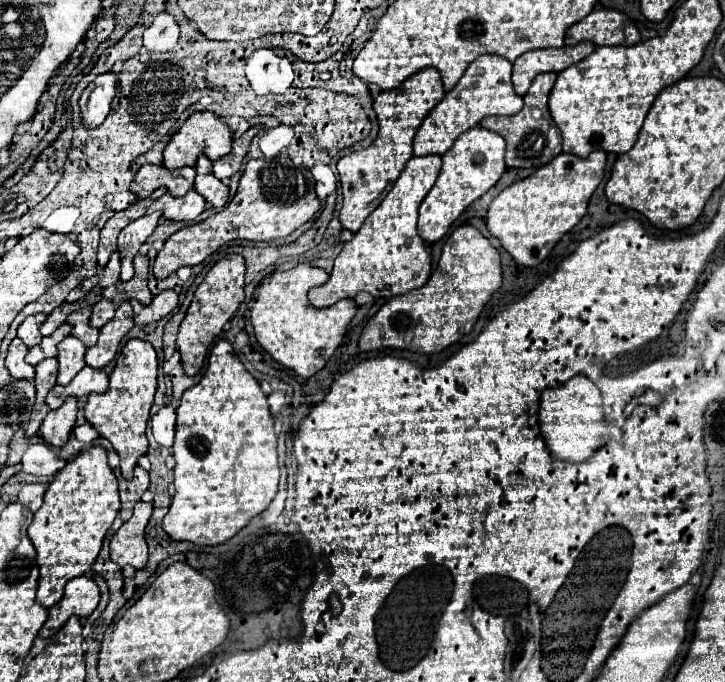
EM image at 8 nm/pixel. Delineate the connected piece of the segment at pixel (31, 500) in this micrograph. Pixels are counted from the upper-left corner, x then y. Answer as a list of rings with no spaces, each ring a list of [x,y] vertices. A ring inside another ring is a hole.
[[[25,485],[19,493],[19,503],[23,503],[35,513],[43,503],[43,495],[45,495],[45,485]]]

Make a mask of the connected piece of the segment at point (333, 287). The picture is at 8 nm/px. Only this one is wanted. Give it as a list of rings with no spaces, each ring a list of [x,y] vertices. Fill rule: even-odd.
[[[439,155],[411,157],[407,161],[403,173],[393,183],[381,205],[365,219],[353,239],[343,245],[329,281],[309,291],[309,301],[313,307],[331,307],[339,299],[355,297],[361,291],[367,291],[373,297],[389,299],[425,285],[431,275],[431,257],[425,241],[417,233],[417,209],[425,195],[433,189],[439,171]]]

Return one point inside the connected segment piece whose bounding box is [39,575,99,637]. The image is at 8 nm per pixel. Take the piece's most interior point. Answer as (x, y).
(81, 596)

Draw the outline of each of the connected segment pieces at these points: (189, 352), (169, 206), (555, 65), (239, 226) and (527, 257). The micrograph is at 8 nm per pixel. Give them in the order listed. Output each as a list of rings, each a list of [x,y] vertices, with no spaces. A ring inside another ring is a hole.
[[[233,255],[233,259],[219,259],[209,269],[203,283],[197,287],[195,297],[187,309],[187,315],[177,335],[177,349],[181,353],[181,365],[187,375],[197,375],[201,371],[213,339],[223,331],[223,325],[233,317],[233,313],[243,301],[243,285],[245,285],[245,261],[241,255]]]
[[[191,189],[183,197],[171,197],[169,193],[165,193],[149,205],[147,213],[153,211],[161,211],[163,217],[171,221],[193,221],[197,215],[205,211],[205,199],[195,189]]]
[[[583,41],[573,47],[559,47],[559,49],[535,49],[531,53],[523,53],[513,63],[513,85],[517,95],[525,95],[533,83],[533,79],[541,73],[561,73],[563,69],[583,61],[587,55],[595,51],[591,41]]]
[[[251,159],[245,165],[245,173],[239,181],[239,189],[231,203],[227,203],[219,213],[209,219],[187,225],[173,233],[163,249],[157,253],[153,275],[155,279],[165,279],[183,265],[199,265],[221,245],[247,239],[247,241],[271,241],[287,237],[303,223],[311,221],[313,215],[321,209],[321,203],[315,193],[315,179],[307,167],[295,167],[291,159]]]
[[[595,151],[587,159],[575,155],[557,155],[551,163],[535,171],[531,177],[515,181],[503,189],[489,205],[485,223],[507,253],[521,265],[539,265],[555,247],[555,243],[571,231],[587,213],[589,199],[603,181],[607,153]]]

